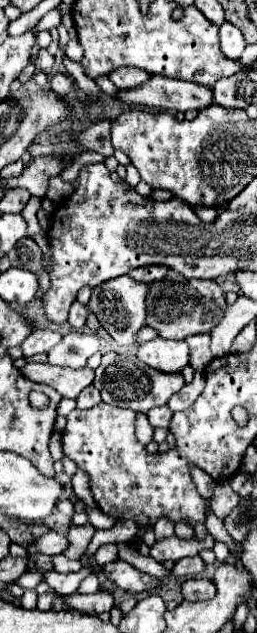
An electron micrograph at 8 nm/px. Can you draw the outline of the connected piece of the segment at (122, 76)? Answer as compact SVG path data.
M119 67L117 71L109 73L109 79L117 89L133 89L137 85L143 85L149 79L149 73L137 67Z

